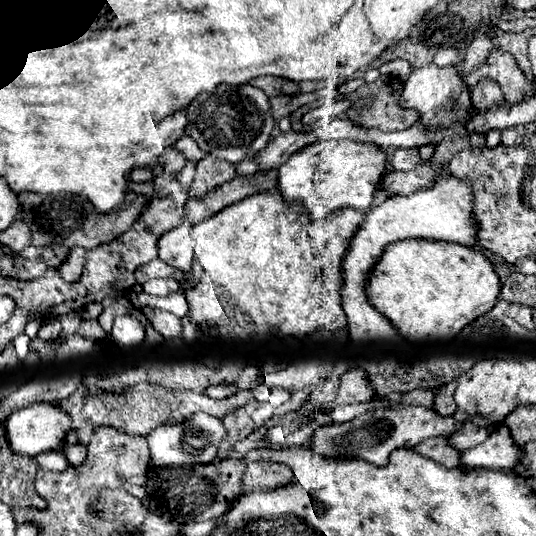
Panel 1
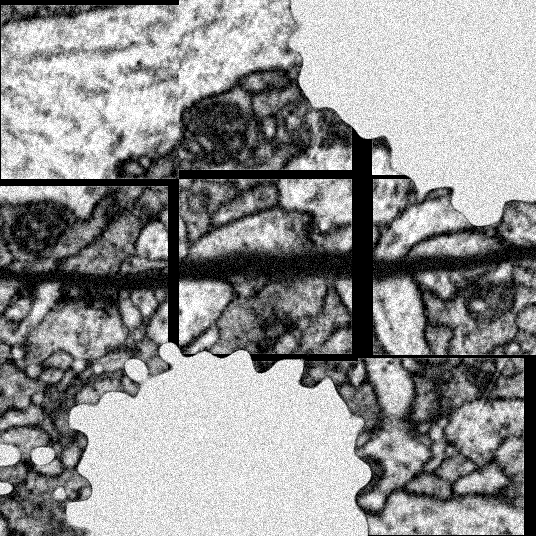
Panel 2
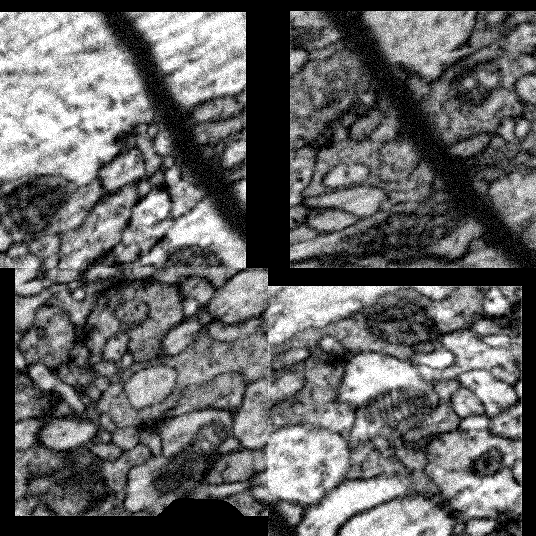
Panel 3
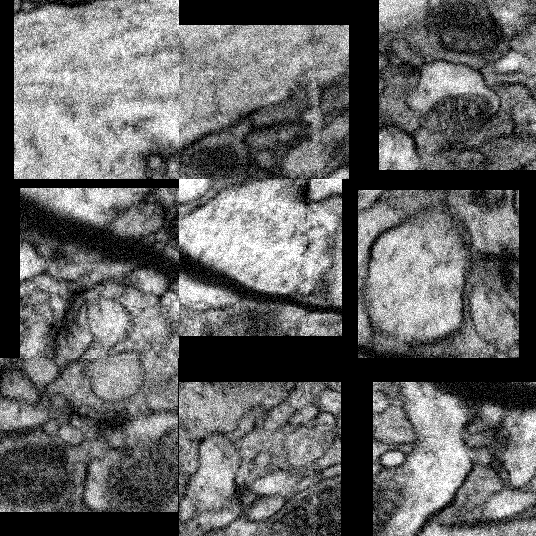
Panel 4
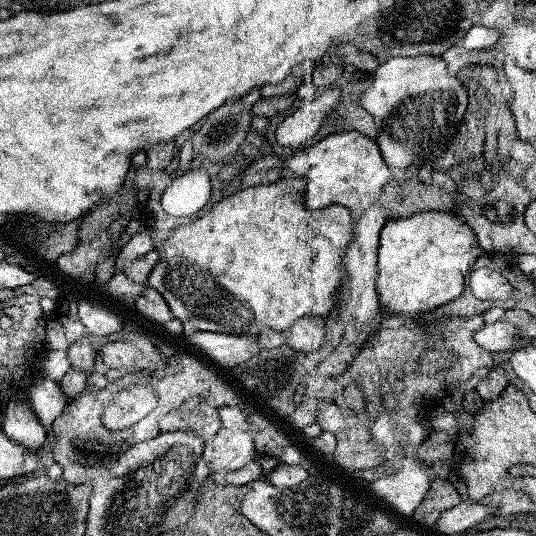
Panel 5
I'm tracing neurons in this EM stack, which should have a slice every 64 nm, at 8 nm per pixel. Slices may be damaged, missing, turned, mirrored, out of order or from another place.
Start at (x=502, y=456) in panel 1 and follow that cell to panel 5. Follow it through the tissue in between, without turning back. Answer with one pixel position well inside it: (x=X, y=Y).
(x=461, y=517)

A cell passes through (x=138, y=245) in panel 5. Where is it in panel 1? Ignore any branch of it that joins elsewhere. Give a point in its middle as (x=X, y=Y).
(x=177, y=251)

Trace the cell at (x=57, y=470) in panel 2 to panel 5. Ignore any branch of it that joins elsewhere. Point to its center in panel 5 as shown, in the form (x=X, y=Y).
(x=151, y=491)

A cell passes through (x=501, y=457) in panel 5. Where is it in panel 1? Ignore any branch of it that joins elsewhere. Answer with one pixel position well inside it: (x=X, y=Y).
(x=489, y=391)

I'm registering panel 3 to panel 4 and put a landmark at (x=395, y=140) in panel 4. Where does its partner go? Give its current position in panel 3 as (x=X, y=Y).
(x=322, y=438)

